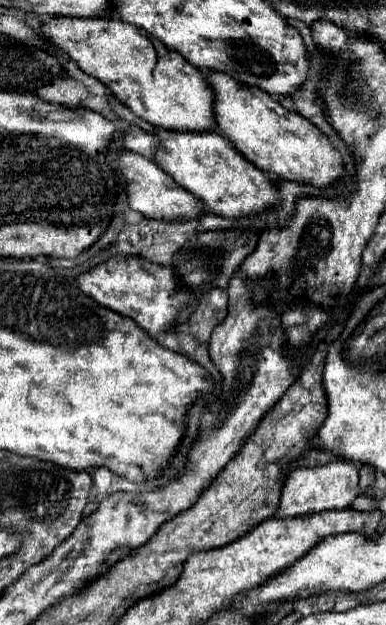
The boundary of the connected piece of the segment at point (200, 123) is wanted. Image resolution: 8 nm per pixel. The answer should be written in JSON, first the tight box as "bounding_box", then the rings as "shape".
{"bounding_box":[40,17,214,131],"shape":[[[50,17],[50,21],[42,23],[40,33],[48,43],[62,49],[72,61],[76,61],[84,73],[96,77],[106,89],[110,89],[112,95],[120,103],[124,103],[136,117],[152,123],[154,127],[172,131],[206,131],[214,127],[214,93],[210,91],[206,77],[182,55],[166,49],[160,41],[156,47],[154,39],[144,29],[112,17]]]}

